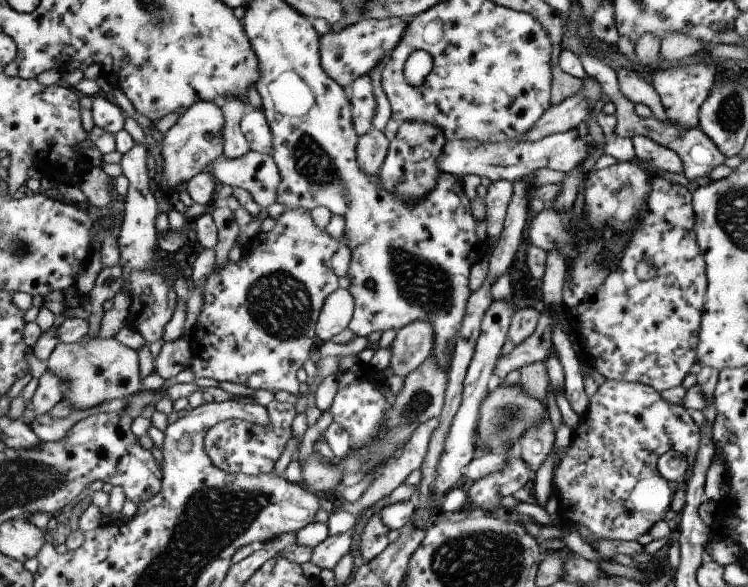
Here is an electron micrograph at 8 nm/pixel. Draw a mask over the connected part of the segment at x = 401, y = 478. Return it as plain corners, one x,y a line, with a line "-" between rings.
441,417
432,418
425,424
421,424
415,430
415,434
411,436
410,443
407,444
399,458
379,471
378,479
369,484
356,502
343,502
342,510
355,517
360,515
363,510
375,506
379,500
383,500
391,492
395,492
415,470
423,468
433,432
440,424

